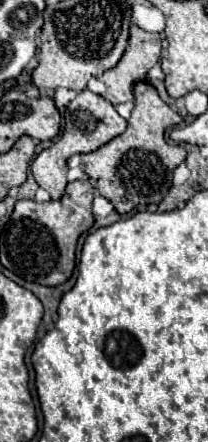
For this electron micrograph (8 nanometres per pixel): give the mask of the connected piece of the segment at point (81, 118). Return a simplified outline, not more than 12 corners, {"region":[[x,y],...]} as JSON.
{"region":[[81,91],[59,139],[31,173],[51,199],[67,185],[65,163],[121,135],[127,121],[107,99]]}

